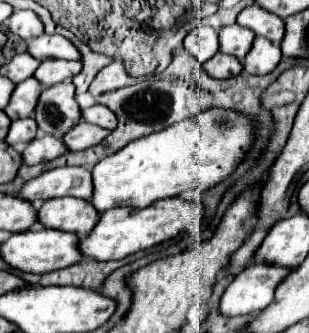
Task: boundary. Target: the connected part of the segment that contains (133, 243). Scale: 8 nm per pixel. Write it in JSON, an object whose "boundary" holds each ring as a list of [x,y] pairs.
{"boundary":[[[163,198],[137,212],[129,212],[127,208],[111,208],[99,216],[99,222],[87,236],[79,236],[79,252],[93,260],[121,260],[177,236],[185,226],[191,224],[195,228],[201,226],[201,208],[195,202],[181,198]]]}

